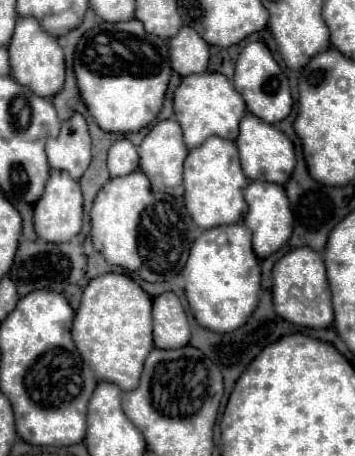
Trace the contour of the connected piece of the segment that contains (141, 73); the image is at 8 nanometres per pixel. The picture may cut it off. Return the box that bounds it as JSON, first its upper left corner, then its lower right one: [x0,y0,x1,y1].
[75,19,171,133]

